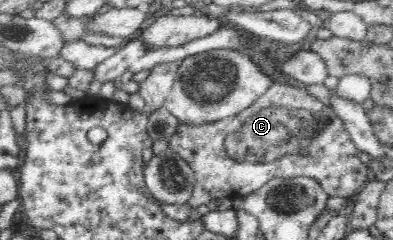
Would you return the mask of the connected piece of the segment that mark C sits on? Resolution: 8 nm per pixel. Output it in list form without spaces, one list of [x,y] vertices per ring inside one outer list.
[[[273,82],[254,105],[235,117],[199,126],[179,125],[168,145],[194,172],[195,185],[192,196],[187,201],[193,209],[220,197],[232,200],[249,195],[274,178],[311,177],[323,187],[329,197],[345,198],[354,197],[368,183],[367,165],[357,157],[358,150],[343,121],[335,115],[333,109],[321,103],[313,94],[289,83]]]

